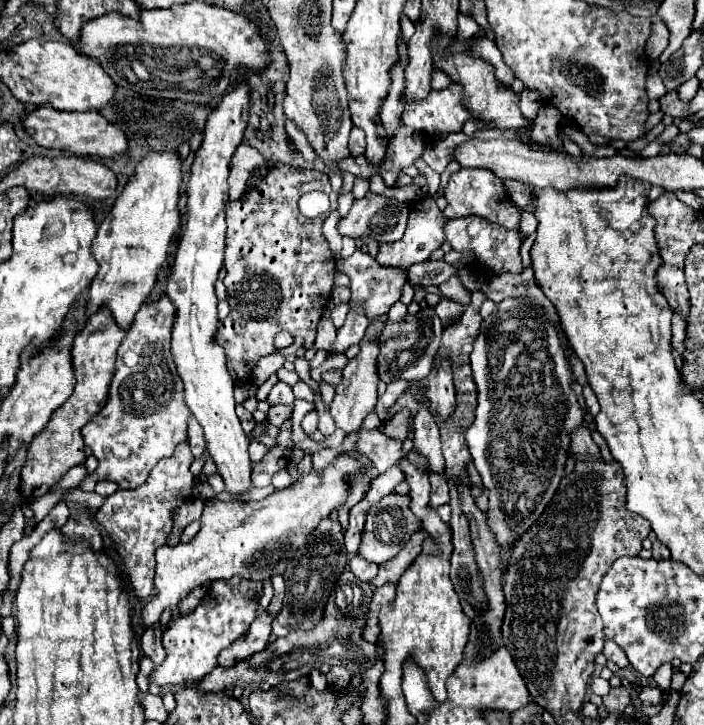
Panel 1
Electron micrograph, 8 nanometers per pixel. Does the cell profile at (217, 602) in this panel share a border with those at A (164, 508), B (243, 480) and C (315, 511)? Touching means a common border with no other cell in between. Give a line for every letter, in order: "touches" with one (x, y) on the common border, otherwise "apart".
A: apart
B: apart
C: touches (237, 575)

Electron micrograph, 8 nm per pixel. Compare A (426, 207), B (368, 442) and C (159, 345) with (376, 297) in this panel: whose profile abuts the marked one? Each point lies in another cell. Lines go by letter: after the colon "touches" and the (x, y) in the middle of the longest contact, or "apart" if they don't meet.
A: touches (390, 265)
B: apart
C: apart

